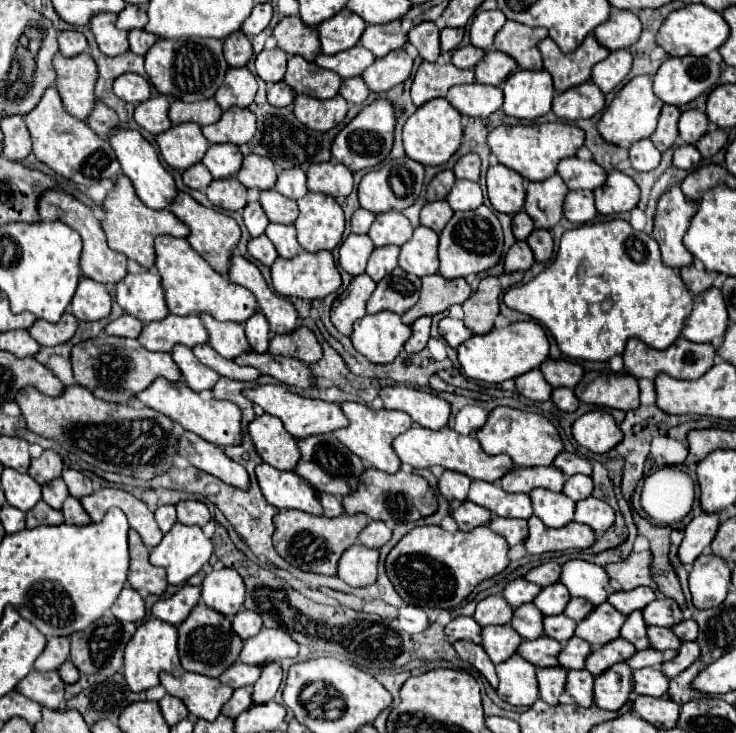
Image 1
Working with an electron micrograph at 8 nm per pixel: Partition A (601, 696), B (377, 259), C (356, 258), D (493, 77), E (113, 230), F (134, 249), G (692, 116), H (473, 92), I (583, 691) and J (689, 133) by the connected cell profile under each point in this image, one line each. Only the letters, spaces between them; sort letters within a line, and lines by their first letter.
A
B
C
D
E F
G J
H
I

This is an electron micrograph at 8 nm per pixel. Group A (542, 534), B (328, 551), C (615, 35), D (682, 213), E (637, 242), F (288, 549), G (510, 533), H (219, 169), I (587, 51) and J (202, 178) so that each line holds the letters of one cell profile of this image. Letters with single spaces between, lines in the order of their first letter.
A
B F
C
D
E
G
H
I
J

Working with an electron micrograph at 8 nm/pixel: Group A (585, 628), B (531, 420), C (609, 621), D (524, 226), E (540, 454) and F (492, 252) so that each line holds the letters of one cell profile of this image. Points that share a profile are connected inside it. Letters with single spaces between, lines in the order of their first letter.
A C
B E
D
F

